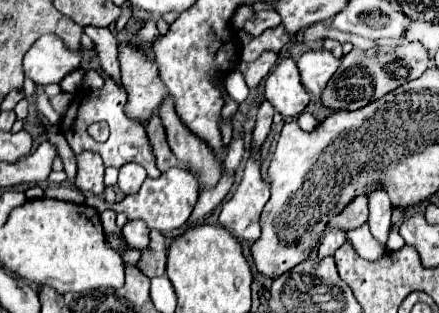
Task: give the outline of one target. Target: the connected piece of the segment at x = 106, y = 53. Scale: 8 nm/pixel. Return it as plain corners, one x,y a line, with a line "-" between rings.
86,26
84,32
94,42
94,52
98,54
102,72
108,74
114,82
120,82
120,78
118,78
118,60
116,60
116,54
118,54
116,36
108,28
94,28
94,26

